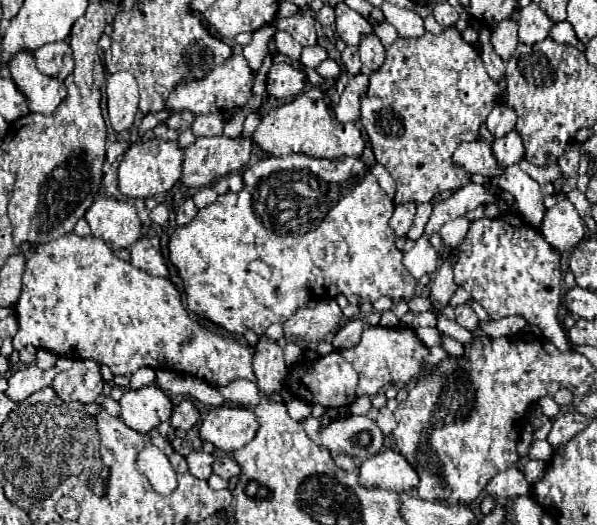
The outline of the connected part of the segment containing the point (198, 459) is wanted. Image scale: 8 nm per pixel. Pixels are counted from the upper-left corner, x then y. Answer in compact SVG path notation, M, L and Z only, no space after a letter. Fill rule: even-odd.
M190 451L186 455L186 463L188 463L188 473L192 473L192 477L196 479L208 479L212 473L212 461L214 455L202 453L202 451Z

